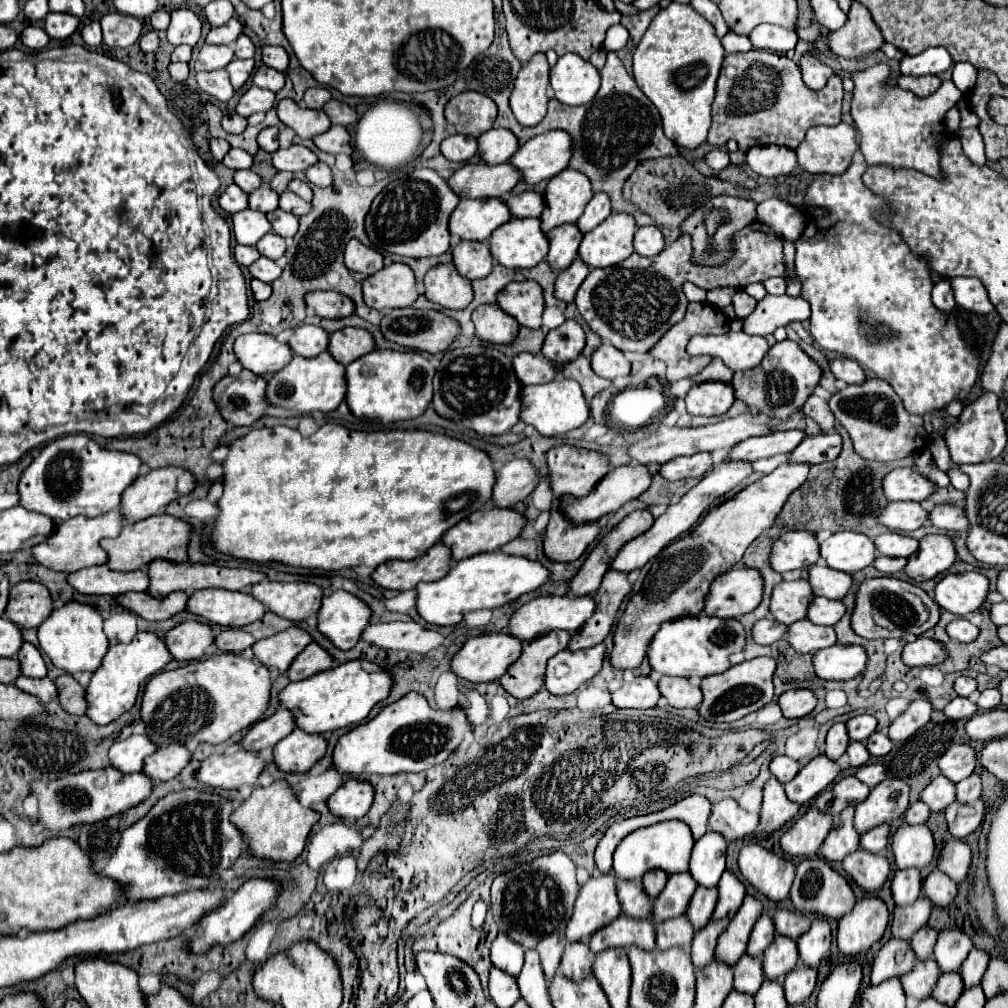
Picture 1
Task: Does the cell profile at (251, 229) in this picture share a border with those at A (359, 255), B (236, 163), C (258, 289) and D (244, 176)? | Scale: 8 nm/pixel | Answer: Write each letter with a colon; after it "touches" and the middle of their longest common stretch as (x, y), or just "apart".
A: apart
B: apart
C: apart
D: apart

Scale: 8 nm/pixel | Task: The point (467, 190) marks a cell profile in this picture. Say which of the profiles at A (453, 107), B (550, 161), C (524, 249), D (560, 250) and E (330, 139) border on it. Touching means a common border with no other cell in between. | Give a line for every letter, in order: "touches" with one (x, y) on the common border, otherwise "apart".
A: apart
B: touches (516, 169)
C: apart
D: apart
E: apart

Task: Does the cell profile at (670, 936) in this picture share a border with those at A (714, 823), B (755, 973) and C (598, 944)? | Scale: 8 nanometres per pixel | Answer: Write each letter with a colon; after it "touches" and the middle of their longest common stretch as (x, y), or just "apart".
A: apart
B: apart
C: touches (655, 936)

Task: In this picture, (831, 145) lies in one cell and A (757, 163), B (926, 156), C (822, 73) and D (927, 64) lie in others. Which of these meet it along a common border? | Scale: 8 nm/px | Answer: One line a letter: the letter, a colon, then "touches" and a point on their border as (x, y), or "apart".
A: touches (796, 158)
B: touches (857, 136)
C: apart
D: apart

